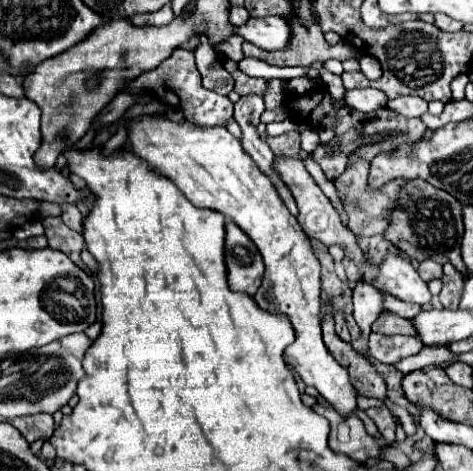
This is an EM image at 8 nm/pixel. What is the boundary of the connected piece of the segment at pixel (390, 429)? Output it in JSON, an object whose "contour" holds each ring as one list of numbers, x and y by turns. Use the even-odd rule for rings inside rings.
{"contour":[[378,407,378,409,366,409,366,415,376,423,380,435,388,441,388,443,394,443,394,417,392,413,386,409,386,407]]}

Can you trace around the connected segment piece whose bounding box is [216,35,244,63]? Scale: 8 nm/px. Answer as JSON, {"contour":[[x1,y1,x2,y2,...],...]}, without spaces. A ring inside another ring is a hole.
{"contour":[[234,35,234,37,230,37,228,41,224,41,224,43,220,43,220,45,216,45,216,49,218,51,222,51,228,59,232,59,232,61,242,61,244,59,244,55,242,55,242,43,244,43,244,39,242,37,238,37,238,35]]}

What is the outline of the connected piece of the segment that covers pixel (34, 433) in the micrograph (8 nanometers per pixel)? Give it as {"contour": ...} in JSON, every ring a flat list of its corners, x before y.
{"contour":[[40,413,36,417,10,419,10,425,14,425,24,435,24,439,28,439,28,443,34,443,40,437,48,439,52,435,52,431,54,431,52,415,46,415,46,413]]}

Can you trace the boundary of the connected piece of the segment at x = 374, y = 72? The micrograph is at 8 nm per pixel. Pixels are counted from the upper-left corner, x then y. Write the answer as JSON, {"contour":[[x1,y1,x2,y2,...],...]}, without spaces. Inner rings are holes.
{"contour":[[362,55,358,63,360,63,362,73,364,73,368,79,380,79,382,69,380,69,380,63,378,63,372,55]]}

